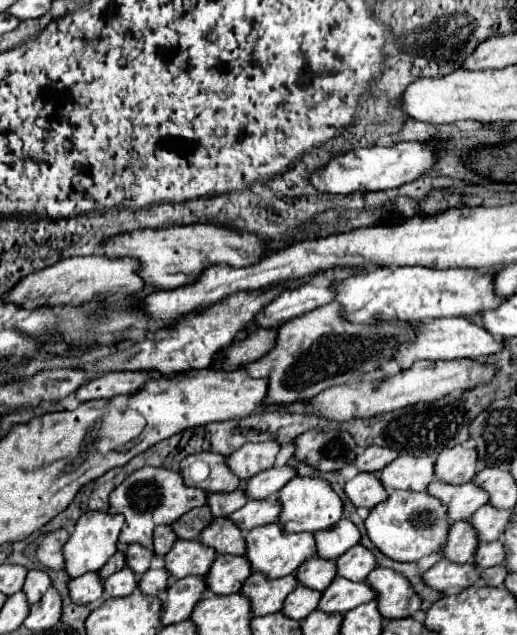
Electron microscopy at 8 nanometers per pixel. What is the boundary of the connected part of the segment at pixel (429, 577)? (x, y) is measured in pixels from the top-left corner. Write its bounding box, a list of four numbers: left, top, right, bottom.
[422,559,480,593]

